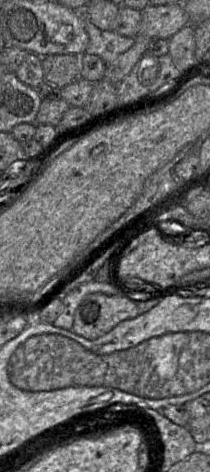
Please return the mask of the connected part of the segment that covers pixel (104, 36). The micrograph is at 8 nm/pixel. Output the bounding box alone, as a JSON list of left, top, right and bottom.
[85,18,135,65]

